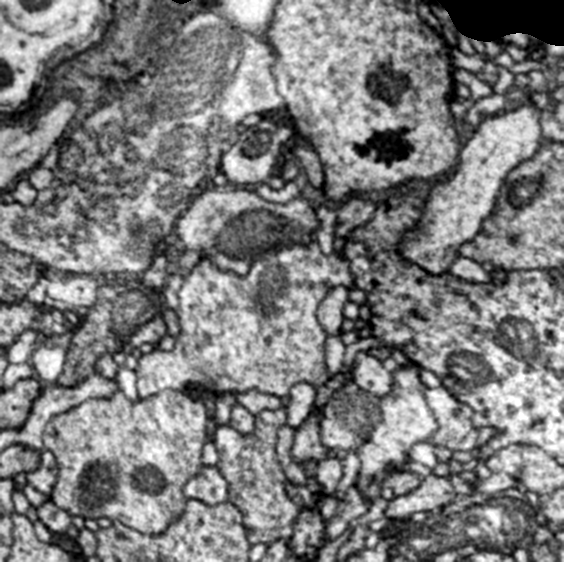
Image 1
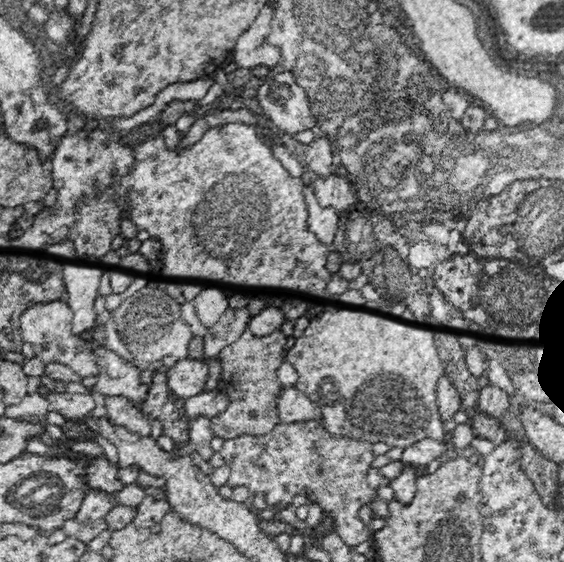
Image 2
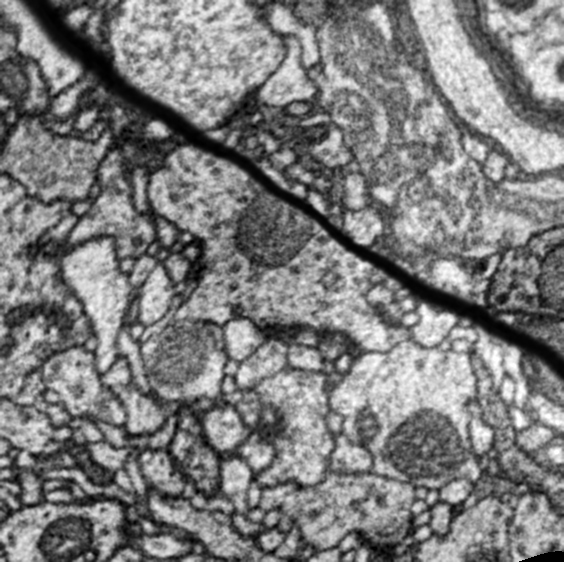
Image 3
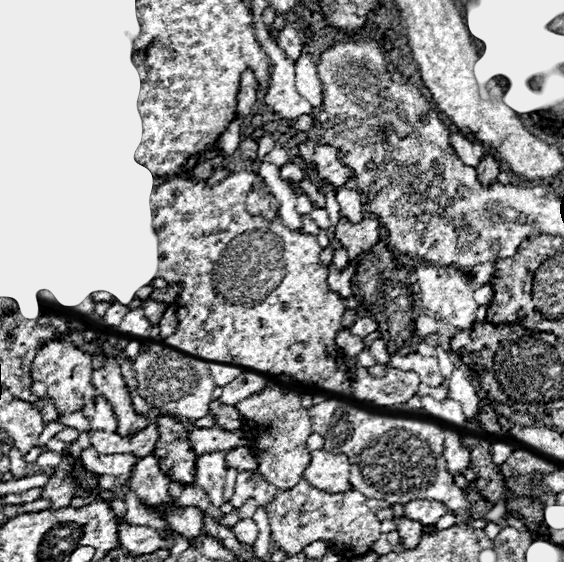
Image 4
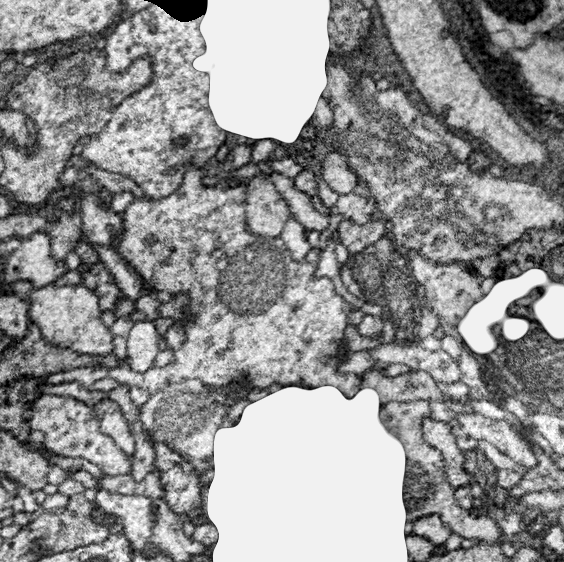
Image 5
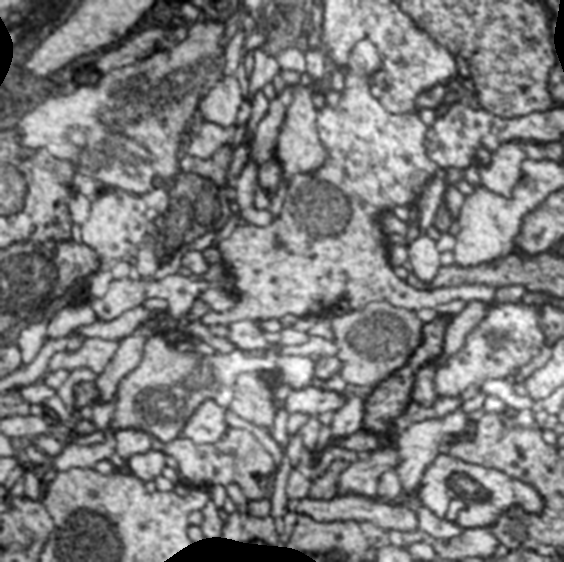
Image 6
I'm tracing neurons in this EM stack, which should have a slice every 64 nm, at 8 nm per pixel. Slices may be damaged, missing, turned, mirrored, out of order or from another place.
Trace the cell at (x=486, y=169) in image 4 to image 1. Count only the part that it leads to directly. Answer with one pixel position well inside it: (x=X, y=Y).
(x=25, y=196)

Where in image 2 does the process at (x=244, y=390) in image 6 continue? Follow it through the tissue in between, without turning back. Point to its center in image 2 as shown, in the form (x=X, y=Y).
(x=249, y=378)

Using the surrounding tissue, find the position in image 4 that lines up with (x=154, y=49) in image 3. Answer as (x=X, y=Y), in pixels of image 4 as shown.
(x=162, y=48)

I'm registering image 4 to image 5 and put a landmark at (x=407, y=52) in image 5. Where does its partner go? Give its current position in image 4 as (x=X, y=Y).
(x=422, y=46)

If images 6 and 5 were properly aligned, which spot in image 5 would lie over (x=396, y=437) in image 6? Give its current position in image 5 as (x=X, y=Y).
(x=166, y=514)

